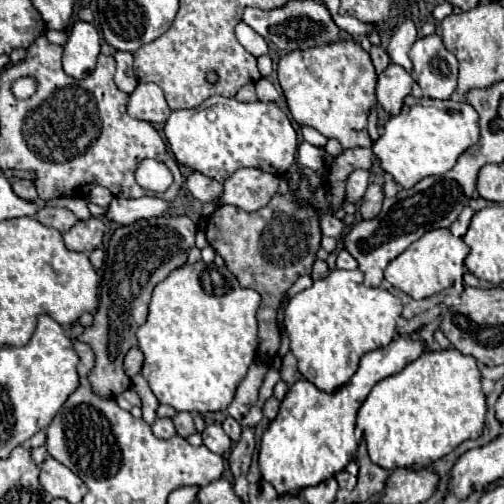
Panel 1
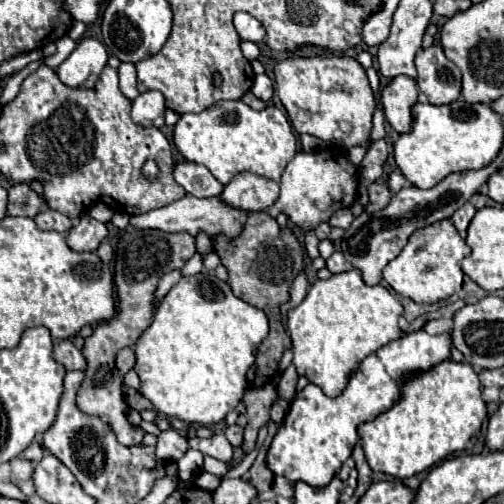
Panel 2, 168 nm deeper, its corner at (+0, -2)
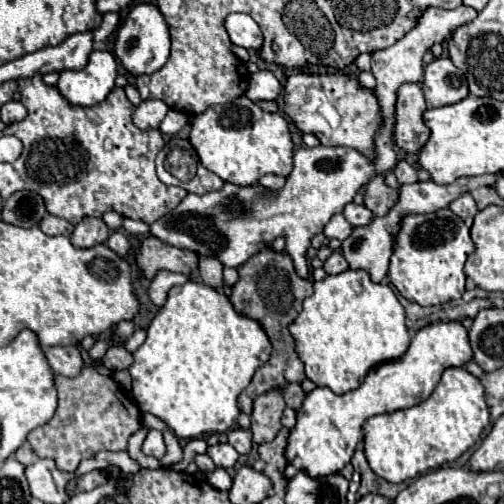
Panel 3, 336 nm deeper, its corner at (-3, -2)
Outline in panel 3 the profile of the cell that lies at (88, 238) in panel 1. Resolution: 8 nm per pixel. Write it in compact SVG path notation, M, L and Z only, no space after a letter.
M82 218L82 222L74 228L70 242L76 248L92 248L96 244L106 242L106 238L110 236L110 228L104 224L104 220L100 218Z

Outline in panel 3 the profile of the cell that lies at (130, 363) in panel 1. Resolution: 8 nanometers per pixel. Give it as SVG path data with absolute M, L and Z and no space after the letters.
M112 346L106 350L106 354L102 356L102 364L108 368L108 370L124 370L124 368L130 368L132 366L132 354L126 352L126 348L120 348L120 346Z

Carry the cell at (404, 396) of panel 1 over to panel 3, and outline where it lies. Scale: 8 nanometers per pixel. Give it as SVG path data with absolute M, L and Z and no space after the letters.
M446 368L428 400L392 414L378 414L364 424L364 452L372 472L386 482L404 482L428 470L454 462L472 448L486 426L490 412L484 402L484 386L466 368Z

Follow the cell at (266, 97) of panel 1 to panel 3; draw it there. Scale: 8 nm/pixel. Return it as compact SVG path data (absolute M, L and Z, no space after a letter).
M260 70L250 76L250 84L246 90L246 96L254 102L260 100L276 100L280 96L282 84L270 70Z

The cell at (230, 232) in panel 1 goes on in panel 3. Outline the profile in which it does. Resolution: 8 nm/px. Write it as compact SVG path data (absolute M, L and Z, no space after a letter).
M272 248L260 250L256 256L252 256L244 266L238 268L238 284L232 288L230 302L238 310L238 314L246 318L254 318L266 332L266 336L272 342L272 358L254 374L250 386L246 388L246 394L250 398L256 398L260 394L266 394L270 390L284 390L288 384L298 382L302 384L304 376L304 364L296 356L294 350L294 338L288 332L290 322L302 312L302 302L308 298L312 290L312 282L304 280L296 274L292 260L286 252L274 252Z

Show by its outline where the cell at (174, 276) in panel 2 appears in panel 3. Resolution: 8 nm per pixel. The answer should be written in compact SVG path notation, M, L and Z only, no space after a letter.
M146 328L137 329L133 335L128 339L128 341L125 344L125 348L130 353L134 353L143 343L146 339Z

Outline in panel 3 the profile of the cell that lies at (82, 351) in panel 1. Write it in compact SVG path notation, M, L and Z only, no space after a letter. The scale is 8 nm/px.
M54 346L54 348L46 348L44 354L52 372L60 376L78 376L84 366L80 358L80 350L76 346Z

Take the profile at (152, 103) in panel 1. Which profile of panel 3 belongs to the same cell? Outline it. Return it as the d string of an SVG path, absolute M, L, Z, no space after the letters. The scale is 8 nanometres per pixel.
M144 100L140 106L136 106L132 120L140 130L150 130L160 126L166 112L168 106L162 100Z

